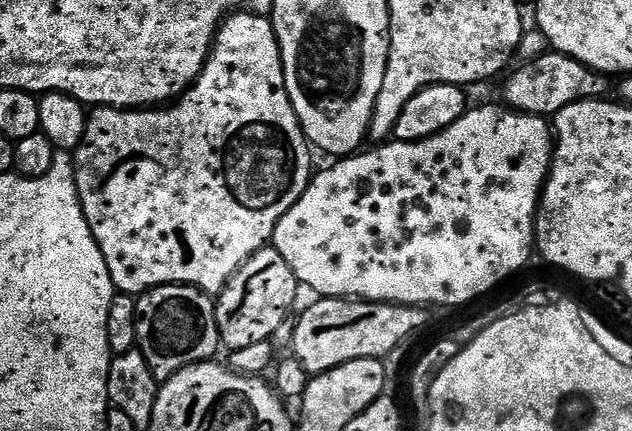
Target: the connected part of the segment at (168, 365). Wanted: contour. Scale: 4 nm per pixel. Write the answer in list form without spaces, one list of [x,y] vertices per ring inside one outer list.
[[[154,286],[152,290],[138,295],[135,303],[137,304],[135,345],[145,356],[156,382],[160,384],[167,382],[186,366],[212,361],[218,355],[215,353],[221,350],[217,316],[215,315],[216,299],[212,295],[206,294],[204,290],[198,290],[196,286]]]

